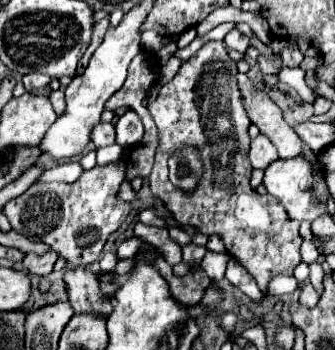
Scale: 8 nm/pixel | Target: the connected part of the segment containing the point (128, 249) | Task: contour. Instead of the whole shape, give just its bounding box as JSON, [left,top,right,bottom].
[117,237,141,259]

